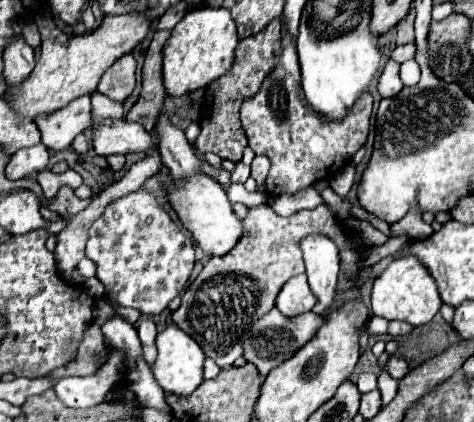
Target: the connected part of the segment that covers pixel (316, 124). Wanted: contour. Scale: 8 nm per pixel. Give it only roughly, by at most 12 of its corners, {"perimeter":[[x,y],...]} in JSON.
{"perimeter":[[296,45],[240,109],[266,191],[332,179],[366,143],[368,91],[342,121],[304,99]]}

